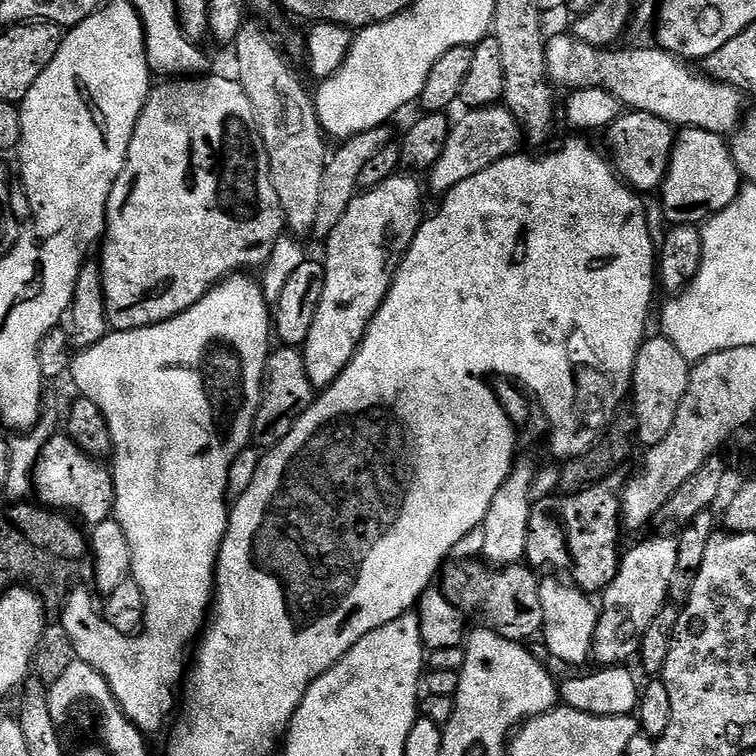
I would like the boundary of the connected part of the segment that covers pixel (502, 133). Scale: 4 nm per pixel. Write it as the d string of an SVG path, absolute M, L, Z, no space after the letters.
M503 106L491 108L473 108L463 113L460 121L451 125L448 141L442 150L442 158L430 170L432 188L439 194L447 194L458 182L466 182L466 178L474 178L474 174L482 174L494 162L513 155L522 144L520 123Z

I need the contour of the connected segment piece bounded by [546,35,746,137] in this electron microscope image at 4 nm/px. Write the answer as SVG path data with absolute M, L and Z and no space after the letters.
M556 36L553 40L551 37L546 44L548 75L557 85L572 84L577 89L604 88L633 112L654 114L677 129L710 130L723 137L735 132L745 115L745 93L729 84L711 80L703 71L696 69L695 72L692 69L695 67L689 66L673 52L651 46L628 48L625 52L608 50L602 55L601 49L568 36Z

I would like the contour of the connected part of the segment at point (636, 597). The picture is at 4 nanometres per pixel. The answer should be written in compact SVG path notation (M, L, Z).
M652 536L632 549L625 551L620 558L618 574L614 574L614 582L604 589L598 604L594 642L592 643L591 659L600 666L624 666L628 659L635 657L640 650L640 643L651 620L657 618L659 612L669 603L670 581L674 578L674 566L678 566L678 539L673 536Z

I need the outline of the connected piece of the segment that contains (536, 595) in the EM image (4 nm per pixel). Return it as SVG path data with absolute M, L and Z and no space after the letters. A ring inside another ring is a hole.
M449 559L442 568L442 591L455 608L465 614L481 612L487 627L495 630L507 640L528 642L532 635L544 626L540 580L531 567L523 563L492 567L479 559ZM536 575L536 576L535 576Z

